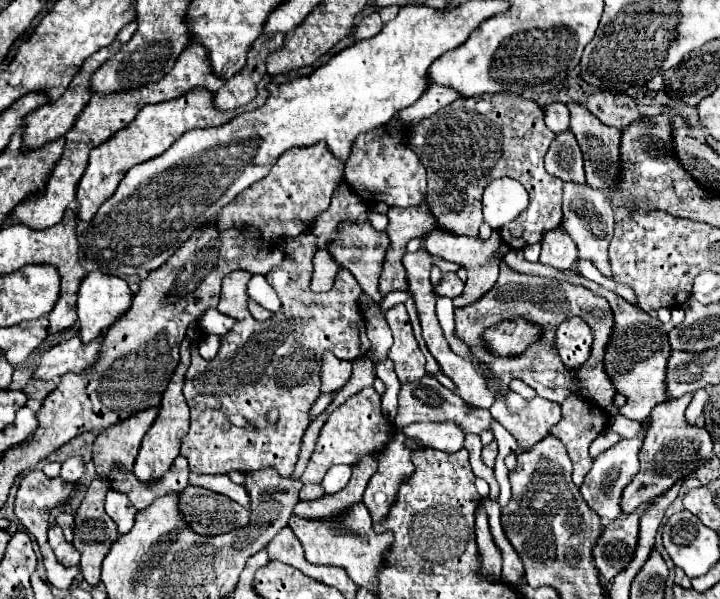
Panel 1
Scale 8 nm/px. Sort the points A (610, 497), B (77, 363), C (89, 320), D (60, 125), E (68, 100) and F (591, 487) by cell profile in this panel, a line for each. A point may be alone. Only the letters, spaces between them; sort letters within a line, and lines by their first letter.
A F
B
C
D E

